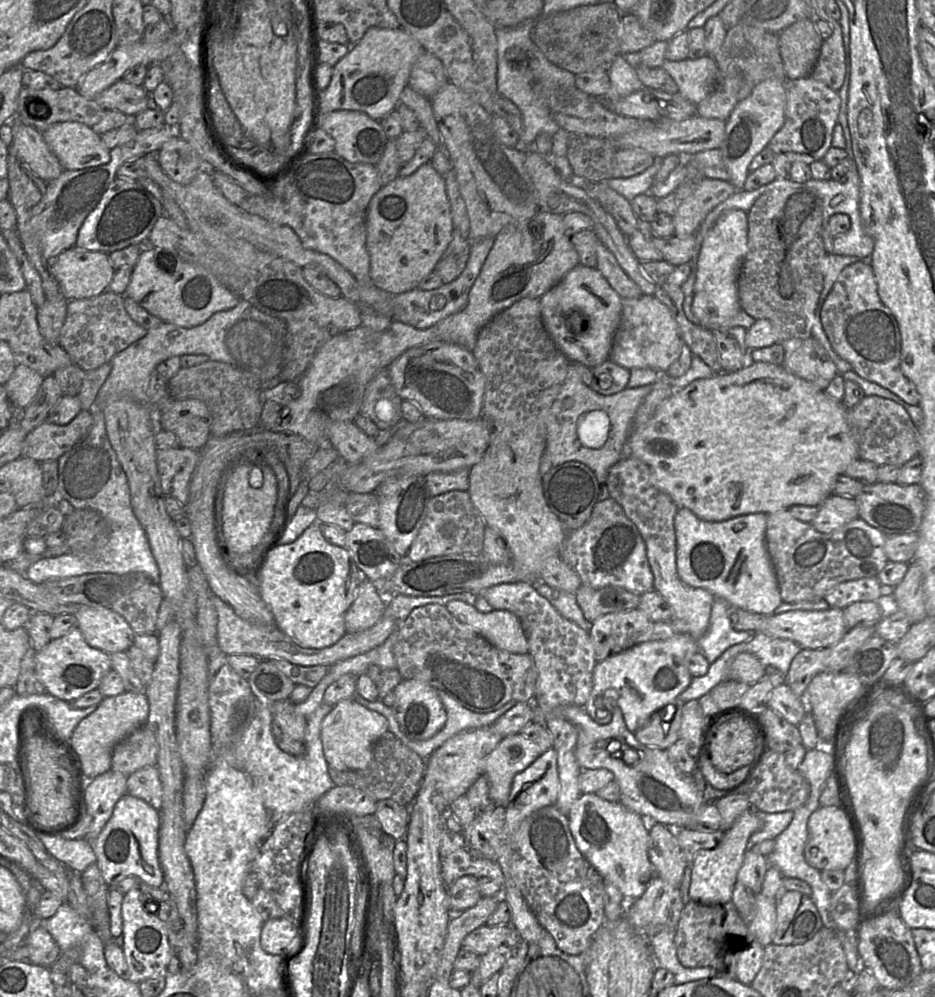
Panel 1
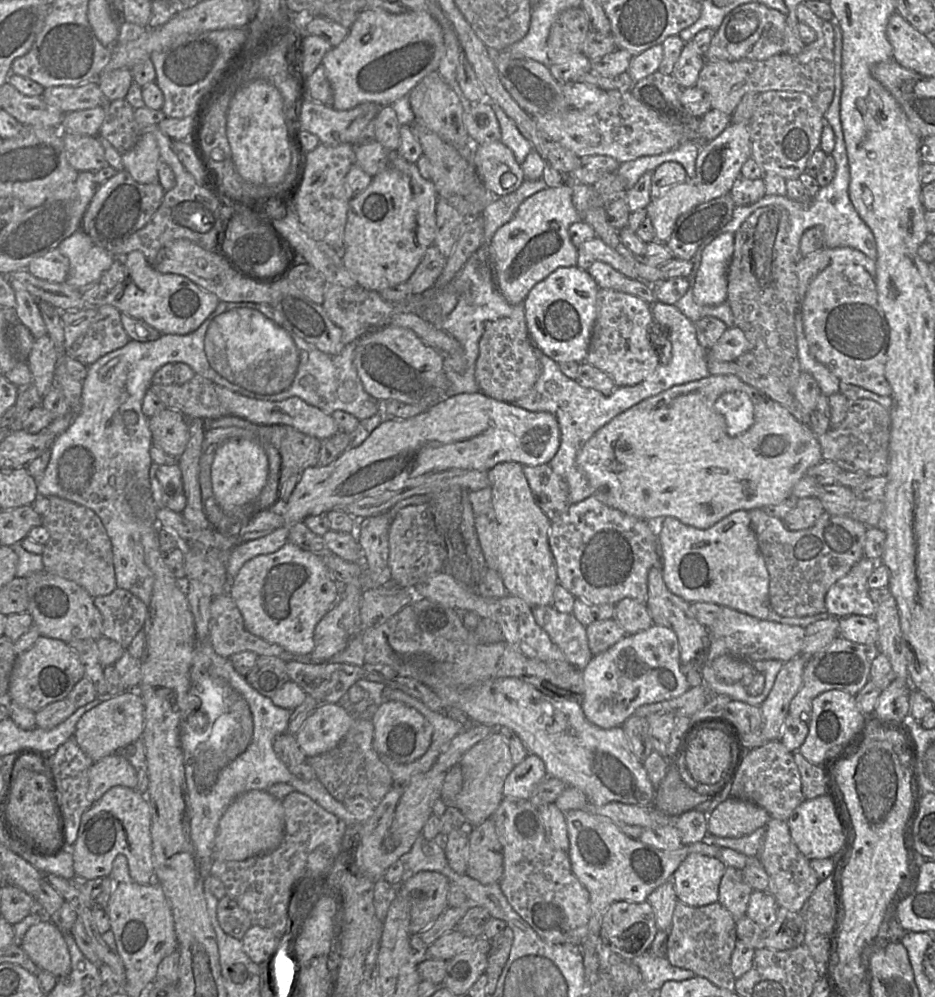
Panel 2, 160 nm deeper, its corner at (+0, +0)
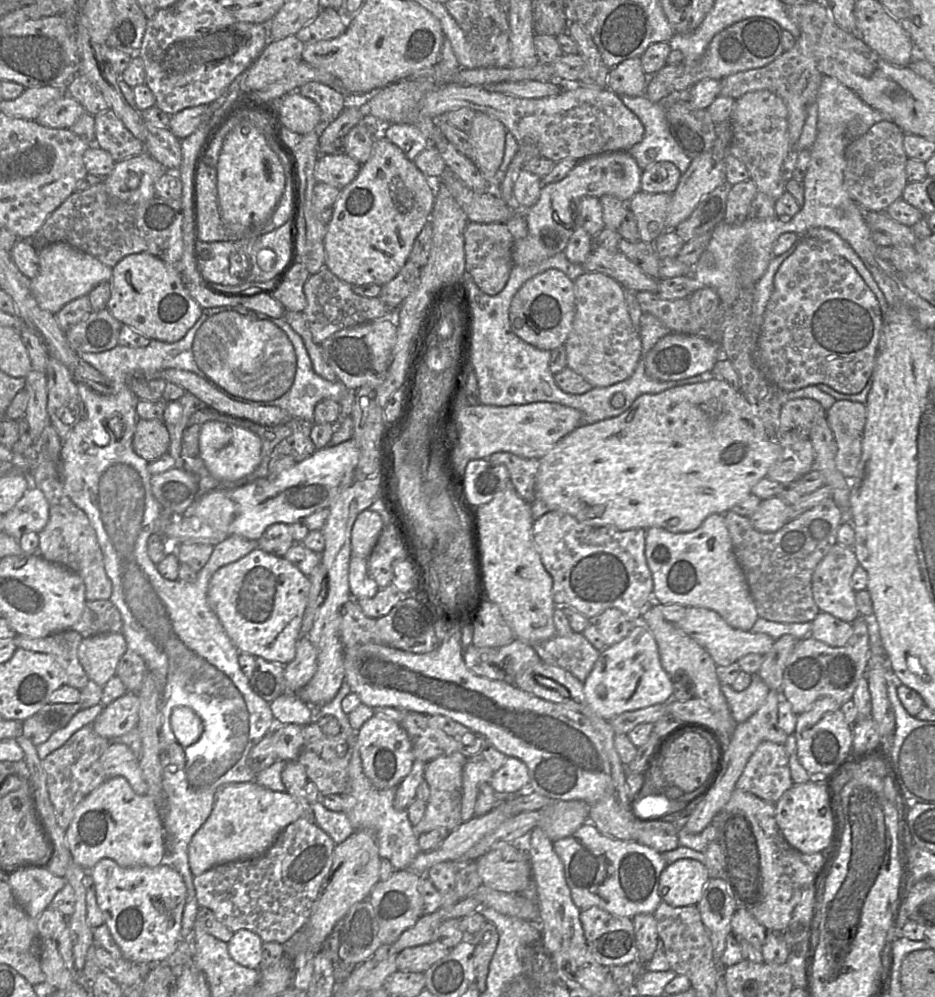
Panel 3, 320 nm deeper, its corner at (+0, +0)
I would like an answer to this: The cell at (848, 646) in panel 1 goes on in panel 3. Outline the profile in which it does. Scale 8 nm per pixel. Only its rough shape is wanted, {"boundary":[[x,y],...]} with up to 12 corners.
{"boundary":[[780,690],[736,725],[723,765],[685,825],[698,834],[730,799],[760,743],[785,745]]}

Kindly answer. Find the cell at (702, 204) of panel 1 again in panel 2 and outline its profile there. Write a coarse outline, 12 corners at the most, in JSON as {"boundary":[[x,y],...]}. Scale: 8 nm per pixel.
{"boundary":[[690,179],[651,198],[647,217],[666,242],[680,215],[704,202]]}

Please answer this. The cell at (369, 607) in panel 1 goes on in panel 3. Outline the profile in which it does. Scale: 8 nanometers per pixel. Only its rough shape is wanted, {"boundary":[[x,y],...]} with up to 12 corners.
{"boundary":[[307,636],[284,666],[286,692],[297,694],[317,670]]}

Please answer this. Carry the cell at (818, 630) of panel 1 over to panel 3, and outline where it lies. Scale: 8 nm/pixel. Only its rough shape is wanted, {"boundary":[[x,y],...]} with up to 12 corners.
{"boundary":[[687,607],[674,624],[717,666],[764,655],[768,634],[733,628],[717,612]]}

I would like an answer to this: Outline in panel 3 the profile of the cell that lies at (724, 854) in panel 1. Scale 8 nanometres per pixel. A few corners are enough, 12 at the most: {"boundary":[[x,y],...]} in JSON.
{"boundary":[[677,860],[660,875],[661,900],[695,906],[709,879],[704,863]]}

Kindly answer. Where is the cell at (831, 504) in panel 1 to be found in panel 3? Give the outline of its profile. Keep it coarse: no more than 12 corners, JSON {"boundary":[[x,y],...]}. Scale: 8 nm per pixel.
{"boundary":[[779,496],[762,499],[749,516],[755,529],[775,532],[791,519]]}

